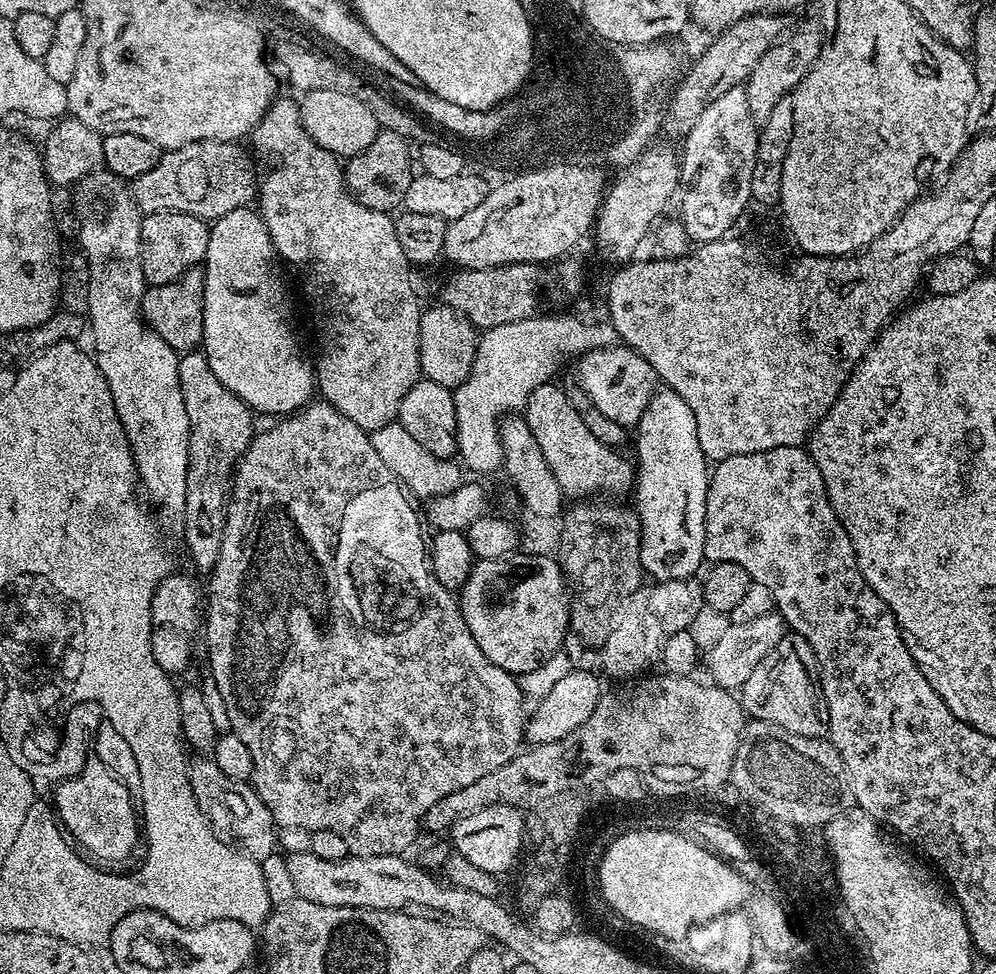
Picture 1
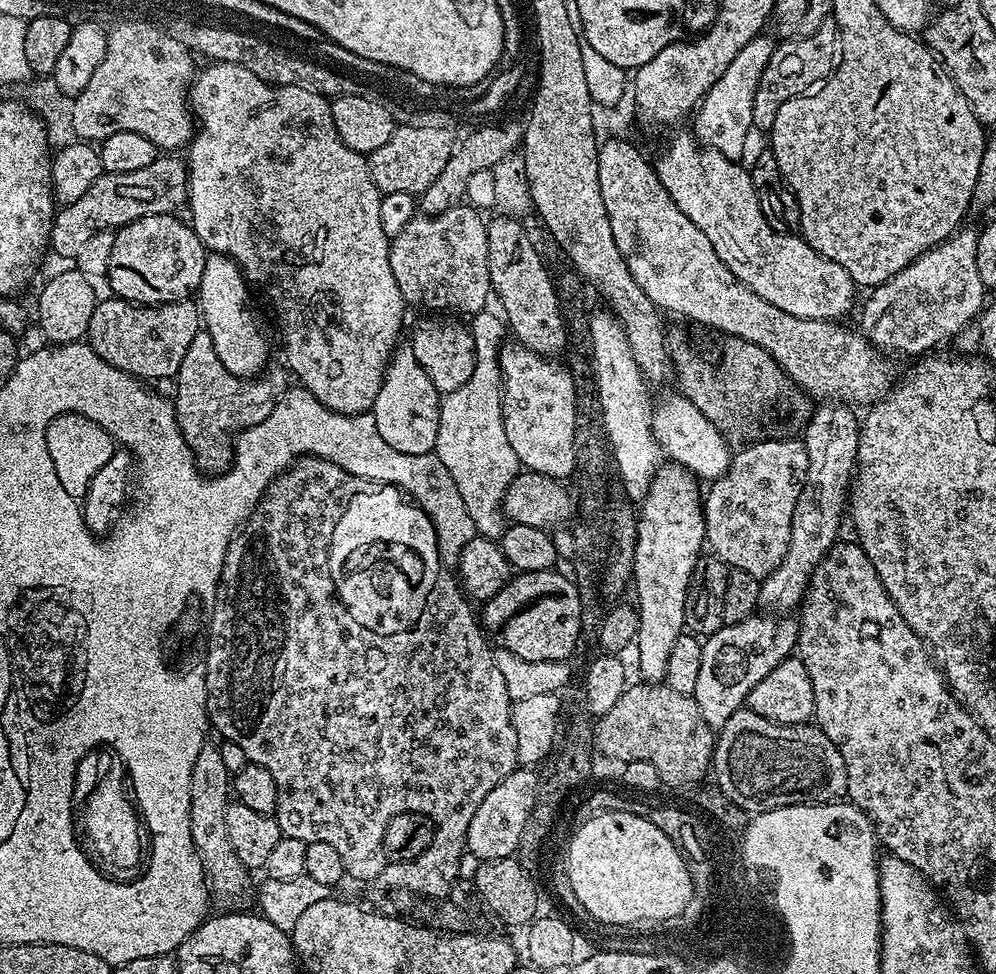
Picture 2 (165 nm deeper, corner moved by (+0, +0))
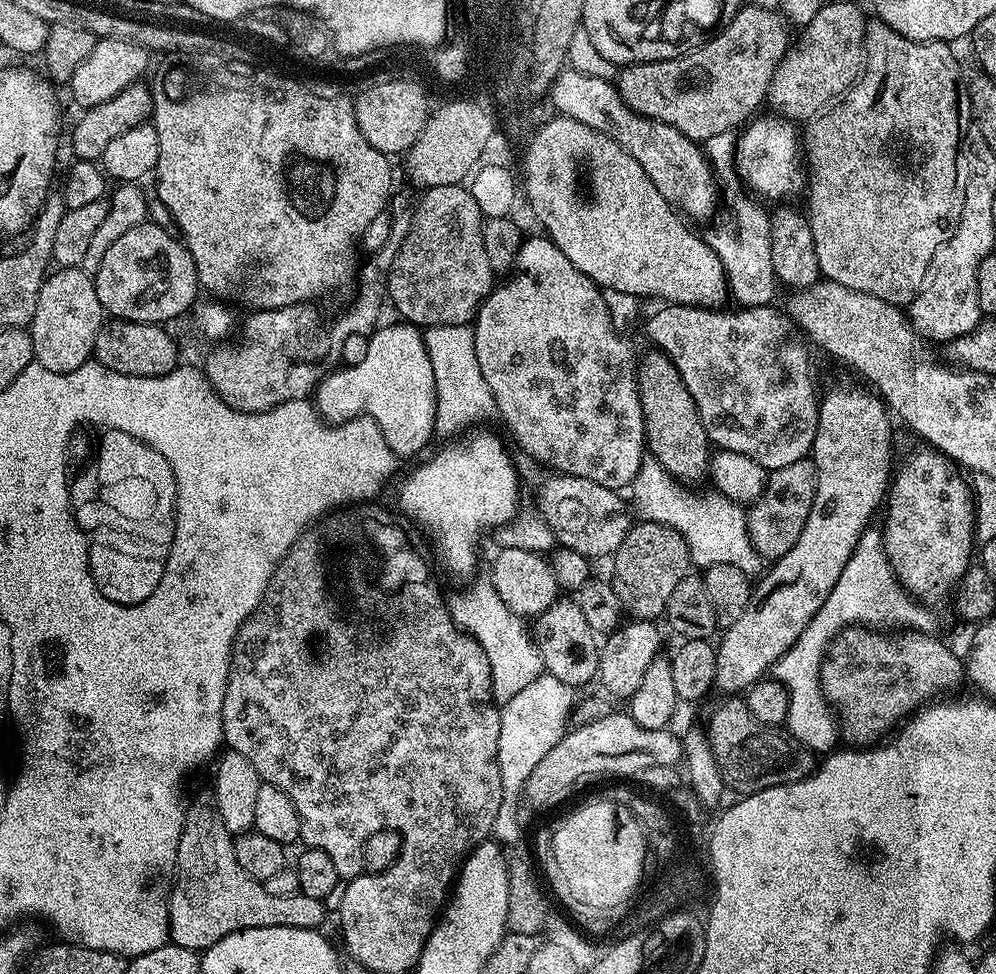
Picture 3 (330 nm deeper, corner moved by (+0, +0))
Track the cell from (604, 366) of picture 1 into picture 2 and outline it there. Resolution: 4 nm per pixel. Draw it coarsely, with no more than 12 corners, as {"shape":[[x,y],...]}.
{"shape":[[673,394],[651,413],[669,461],[704,482],[733,449],[694,402]]}

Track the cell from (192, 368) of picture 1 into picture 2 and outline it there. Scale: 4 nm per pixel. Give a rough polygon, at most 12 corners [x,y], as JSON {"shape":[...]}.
{"shape":[[194,334],[174,377],[178,426],[201,472],[219,476],[236,437],[270,418],[289,373],[222,366]]}

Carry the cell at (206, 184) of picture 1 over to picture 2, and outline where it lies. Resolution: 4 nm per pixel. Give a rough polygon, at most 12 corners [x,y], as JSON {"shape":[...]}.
{"shape":[[157,155],[104,172],[52,218],[51,251],[185,207],[188,169]]}

